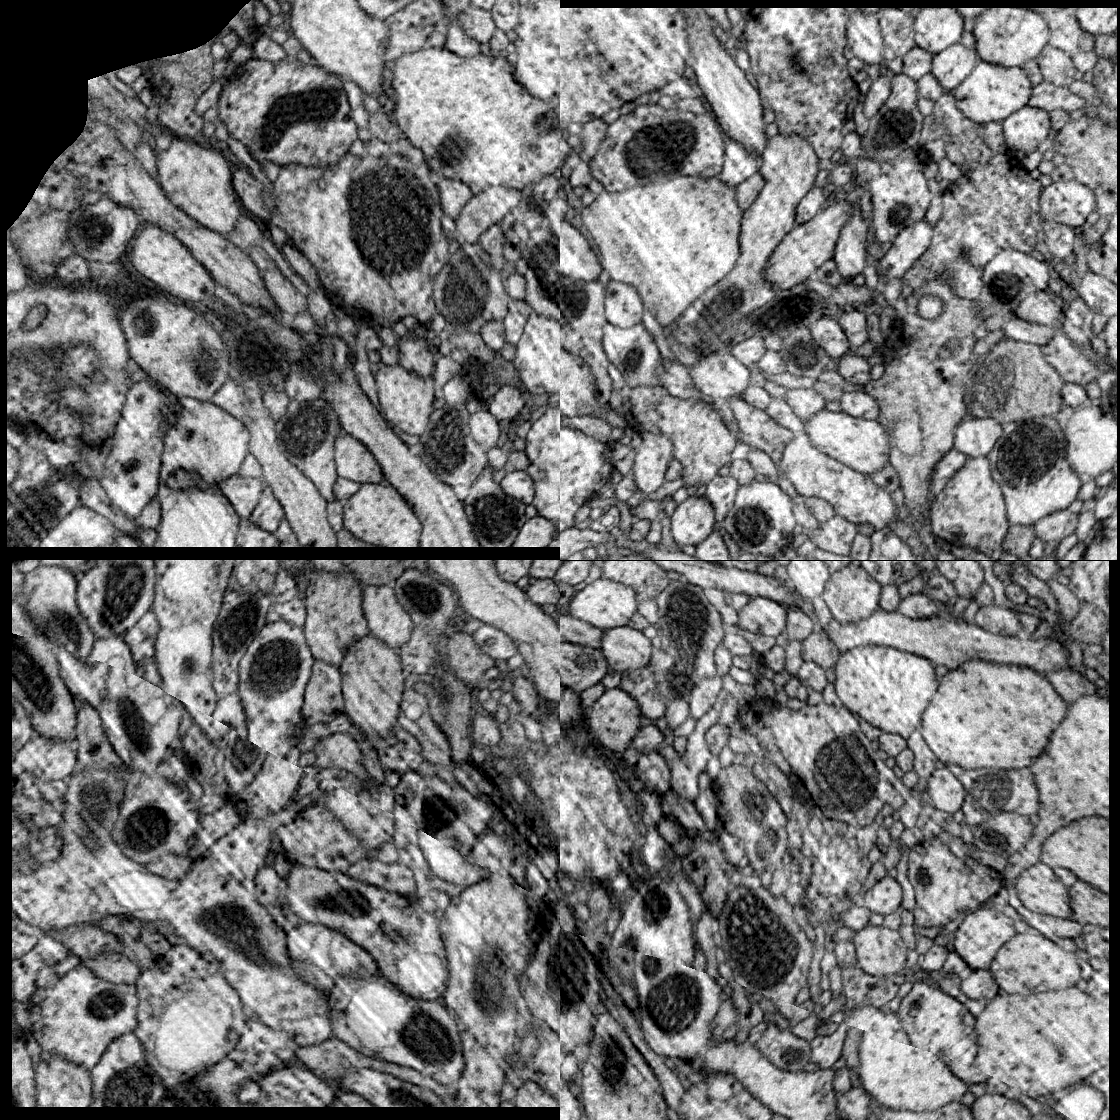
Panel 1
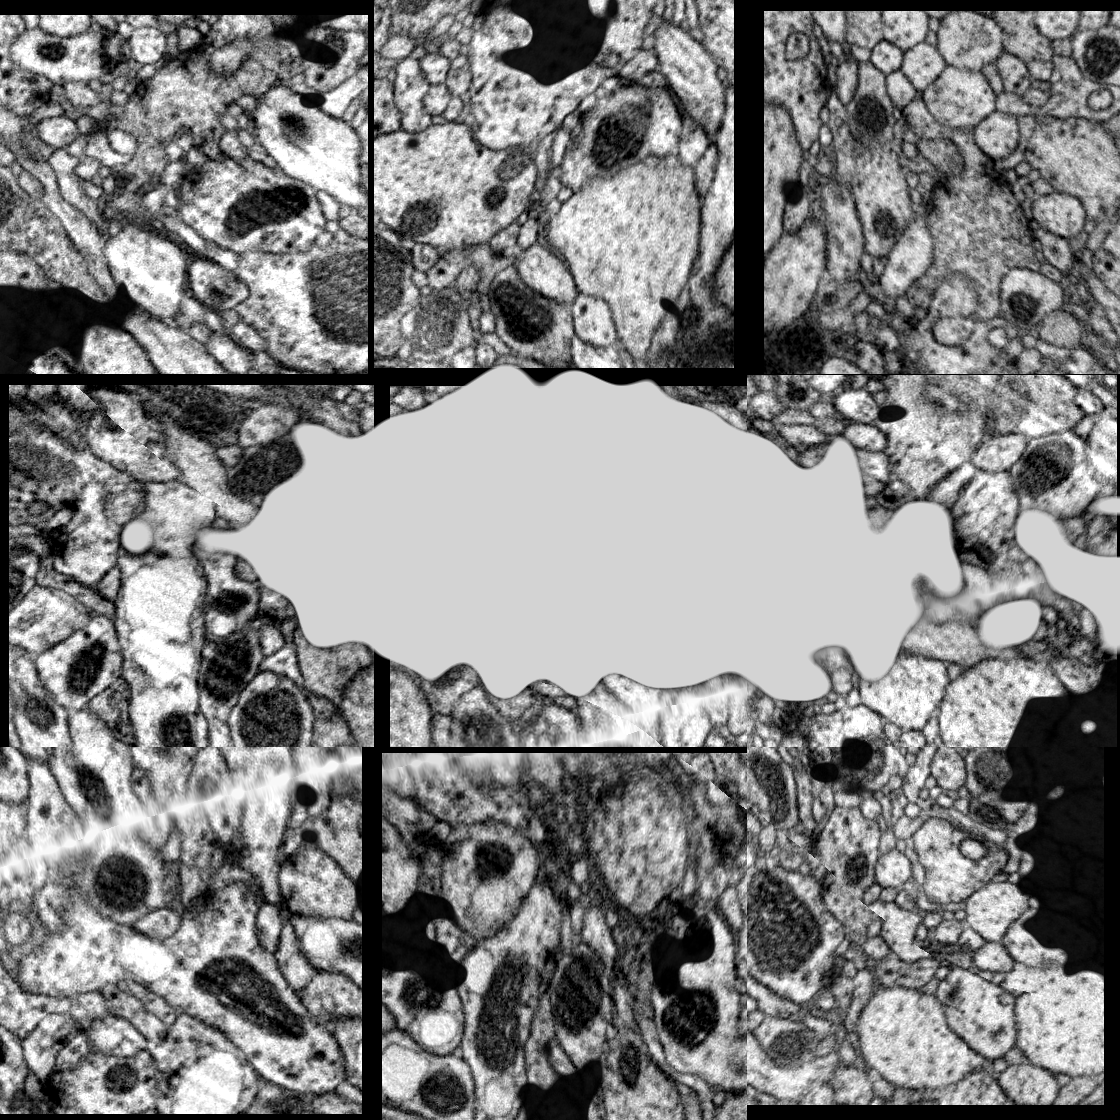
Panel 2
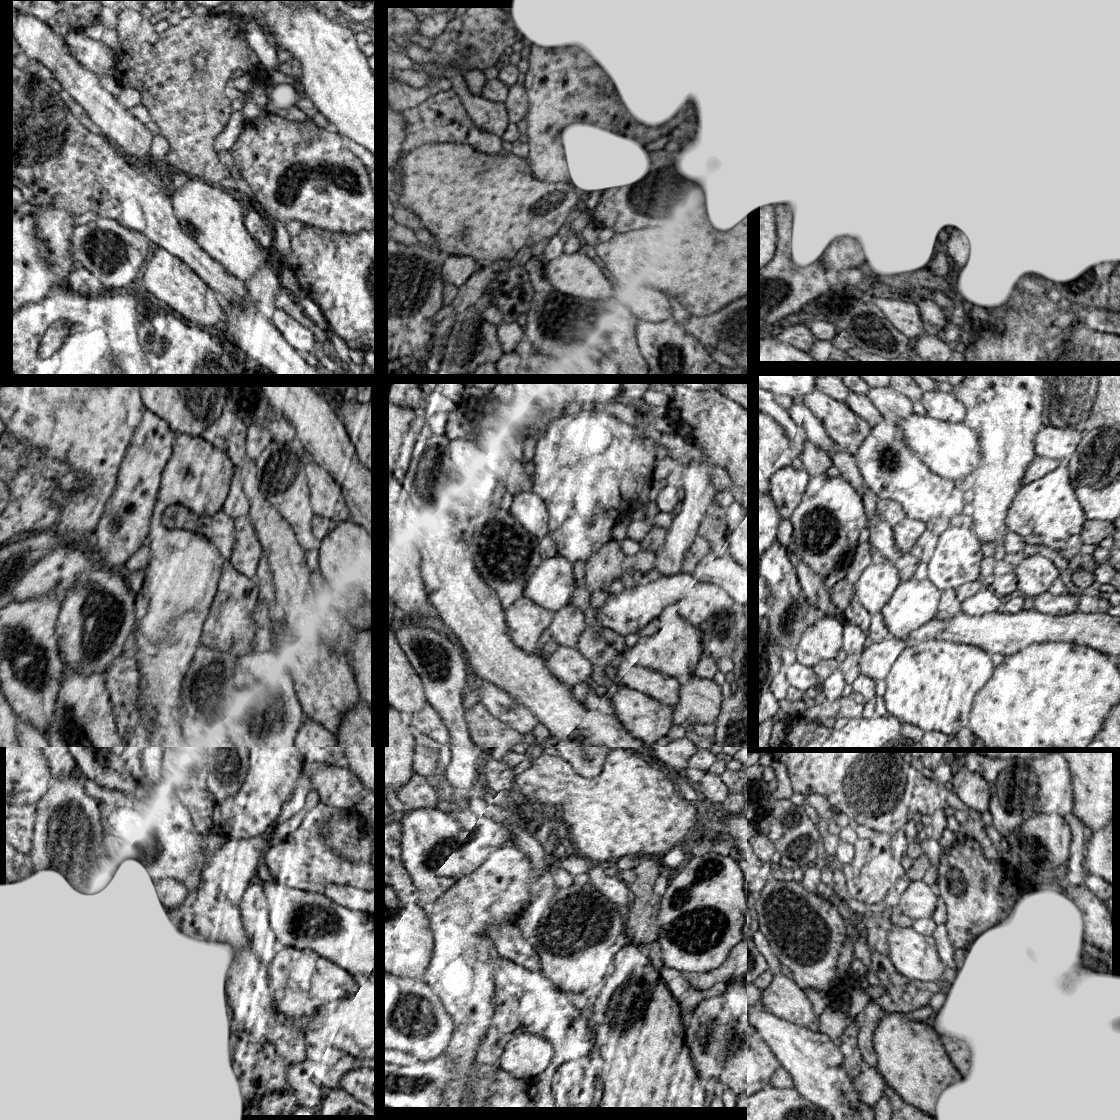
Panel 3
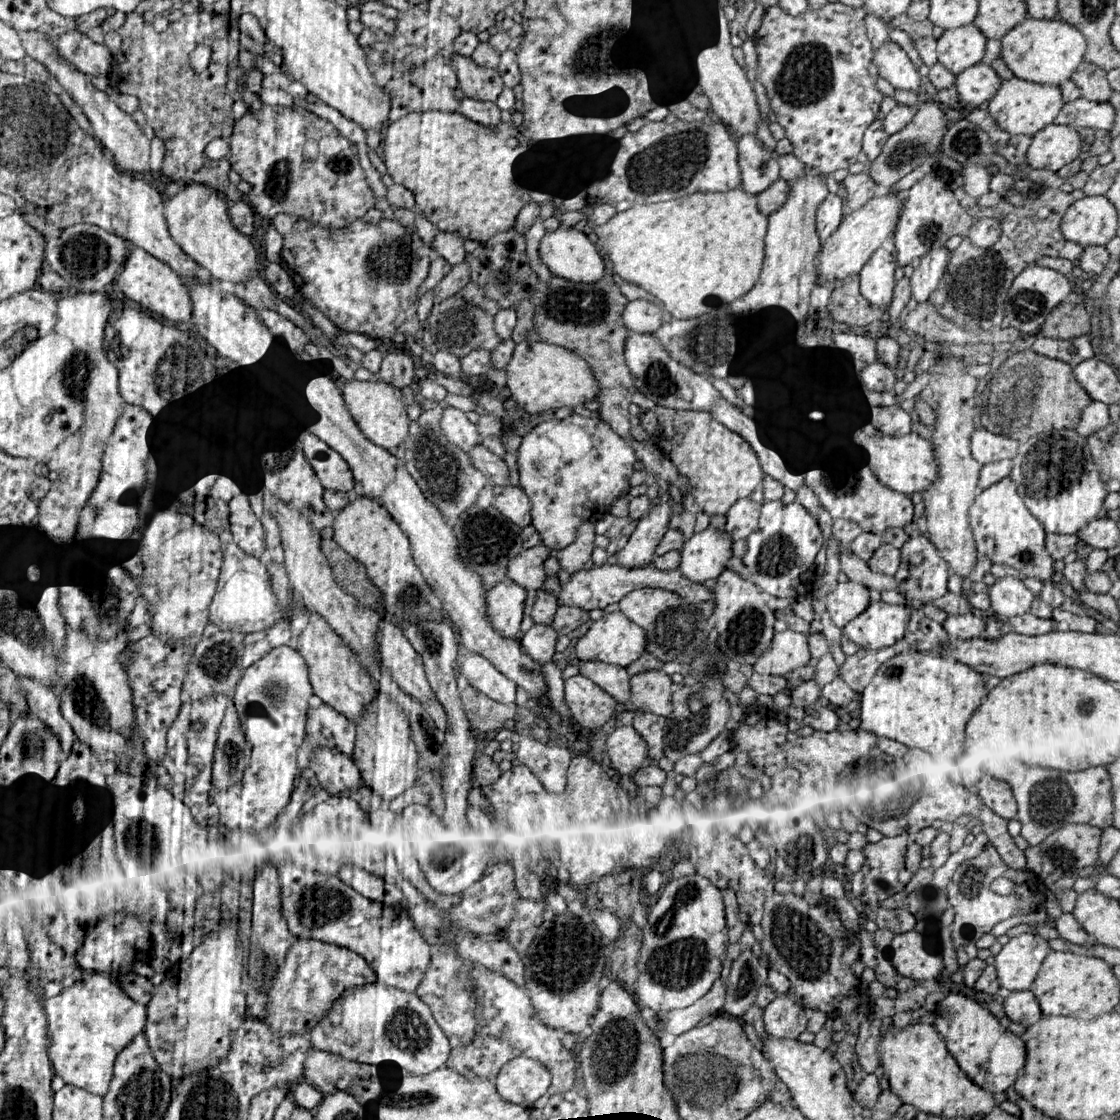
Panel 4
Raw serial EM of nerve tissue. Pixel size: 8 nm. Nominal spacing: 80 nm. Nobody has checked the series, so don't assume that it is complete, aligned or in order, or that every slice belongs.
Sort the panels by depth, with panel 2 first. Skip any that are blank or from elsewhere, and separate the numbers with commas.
2, 1, 3, 4

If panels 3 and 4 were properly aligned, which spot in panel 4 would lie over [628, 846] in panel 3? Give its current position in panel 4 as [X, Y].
[608, 865]

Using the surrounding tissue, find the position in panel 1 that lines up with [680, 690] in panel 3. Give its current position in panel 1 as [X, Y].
[610, 640]

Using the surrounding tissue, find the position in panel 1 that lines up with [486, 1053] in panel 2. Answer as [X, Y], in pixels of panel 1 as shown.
[474, 1006]

